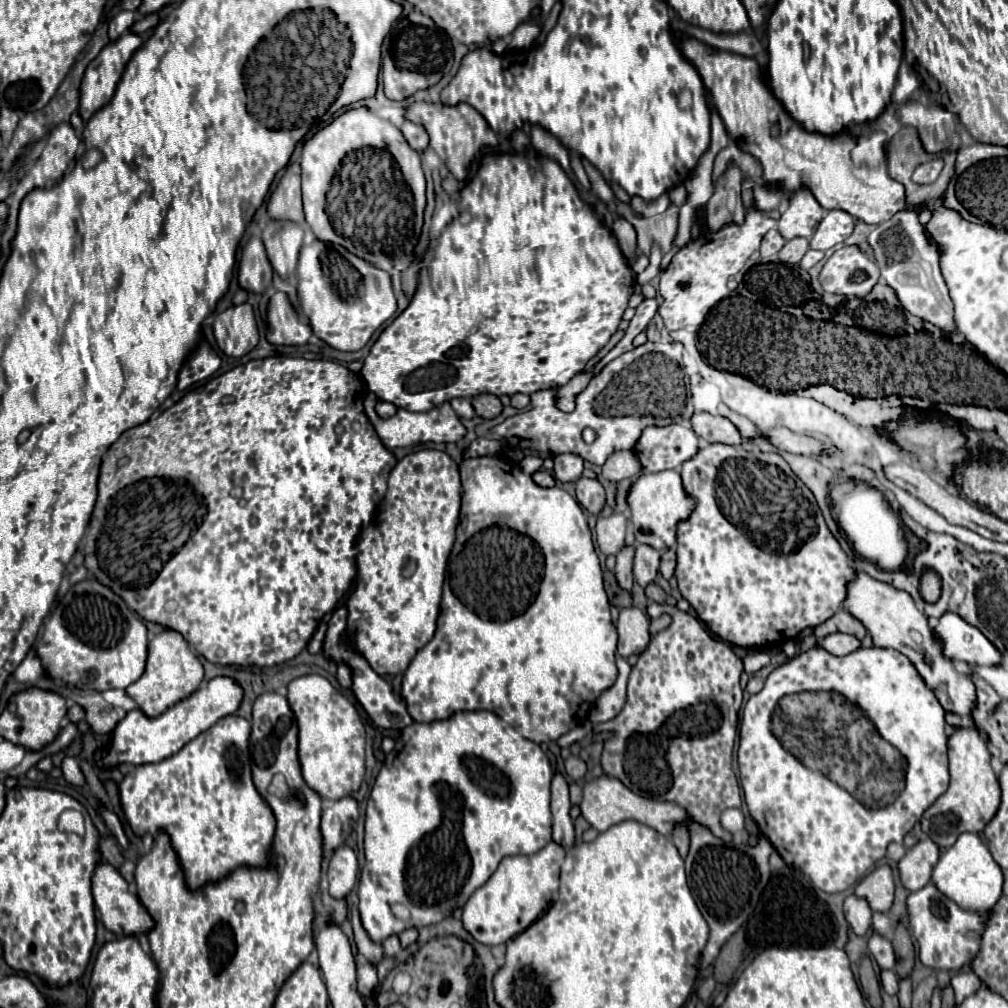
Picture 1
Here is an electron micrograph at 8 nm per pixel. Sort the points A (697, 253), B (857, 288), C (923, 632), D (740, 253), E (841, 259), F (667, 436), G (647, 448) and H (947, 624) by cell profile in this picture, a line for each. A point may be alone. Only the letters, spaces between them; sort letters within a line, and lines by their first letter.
A D
B E
C
F G
H

